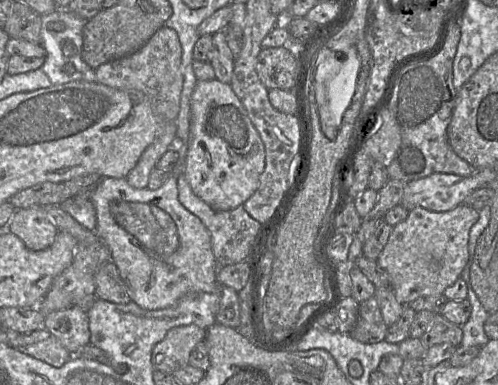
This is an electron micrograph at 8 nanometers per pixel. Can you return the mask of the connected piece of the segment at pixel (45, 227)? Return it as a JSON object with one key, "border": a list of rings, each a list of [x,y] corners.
{"border":[[[40,206],[16,210],[5,230],[17,236],[33,252],[50,247],[58,235],[58,228]]]}

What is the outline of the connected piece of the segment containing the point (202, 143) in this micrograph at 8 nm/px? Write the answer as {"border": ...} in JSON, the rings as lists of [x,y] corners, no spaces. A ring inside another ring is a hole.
{"border":[[[217,79],[197,81],[190,101],[190,145],[184,174],[194,194],[217,211],[243,205],[258,189],[265,169],[265,146],[232,86]]]}

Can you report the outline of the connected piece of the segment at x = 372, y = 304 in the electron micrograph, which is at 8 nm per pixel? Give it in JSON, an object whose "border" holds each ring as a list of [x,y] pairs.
{"border":[[[375,296],[359,303],[356,325],[349,333],[352,338],[365,344],[374,344],[385,340],[387,330]]]}

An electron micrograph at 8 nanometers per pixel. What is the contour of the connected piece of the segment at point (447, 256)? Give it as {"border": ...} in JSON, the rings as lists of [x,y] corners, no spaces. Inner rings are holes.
{"border":[[[464,203],[446,212],[433,212],[422,207],[415,207],[409,210],[405,220],[393,227],[377,263],[389,274],[391,288],[399,303],[409,305],[420,297],[442,295],[446,288],[460,278],[468,261],[470,230],[478,219],[479,212]]]}

